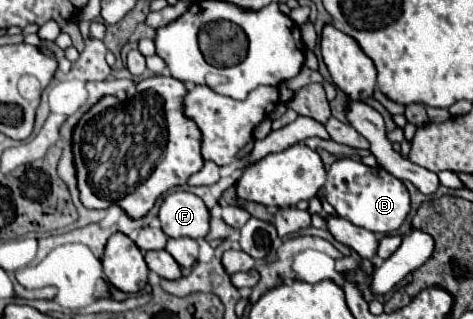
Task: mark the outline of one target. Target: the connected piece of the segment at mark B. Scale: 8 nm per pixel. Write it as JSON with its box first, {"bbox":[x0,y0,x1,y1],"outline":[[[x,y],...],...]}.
{"bbox":[325,157,411,235],"outline":[[[349,157],[337,159],[331,165],[327,173],[325,195],[339,217],[351,221],[357,227],[363,227],[371,233],[381,233],[381,235],[387,235],[399,229],[411,209],[409,193],[397,177],[393,177],[391,173],[387,173],[381,167],[375,167],[375,169],[365,167],[363,163],[349,159]]]}

